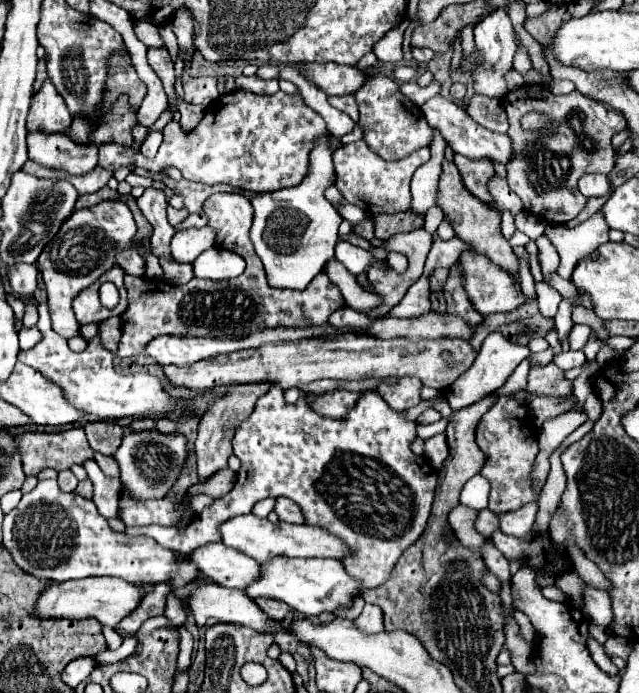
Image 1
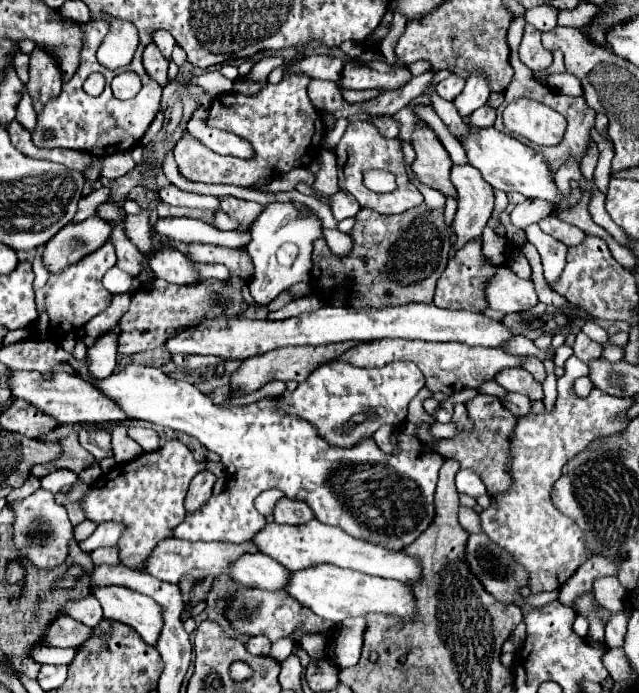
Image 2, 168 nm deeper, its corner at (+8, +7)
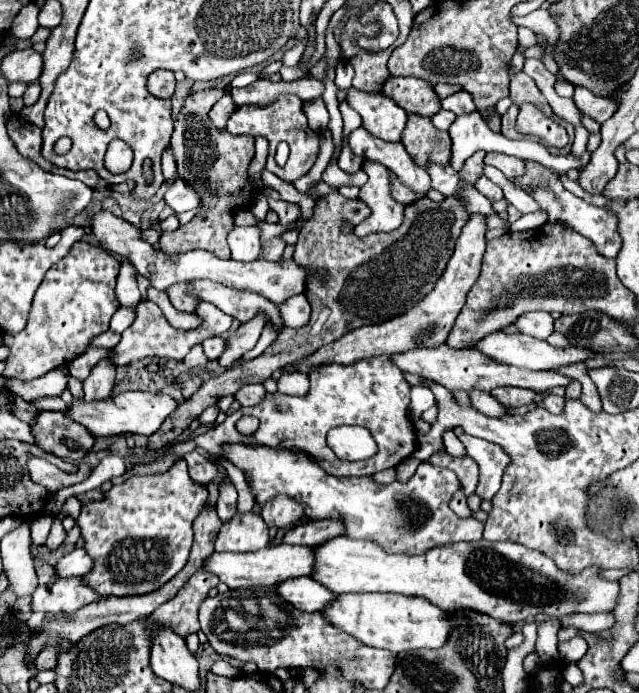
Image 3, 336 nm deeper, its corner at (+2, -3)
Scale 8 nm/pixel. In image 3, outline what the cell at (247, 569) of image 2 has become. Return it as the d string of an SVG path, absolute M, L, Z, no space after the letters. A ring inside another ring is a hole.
M314 578L286 580L278 584L278 594L304 612L322 612L336 600L336 594L332 594L332 590L324 588Z

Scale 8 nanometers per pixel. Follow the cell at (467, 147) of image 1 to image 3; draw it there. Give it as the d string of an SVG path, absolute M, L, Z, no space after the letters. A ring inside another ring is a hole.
M526 162L526 176L518 182L514 182L516 186L528 190L532 188L532 196L534 200L540 204L542 210L548 212L548 220L550 222L568 222L568 226L572 226L578 234L590 238L598 250L598 254L606 256L606 258L616 258L618 252L620 252L620 234L618 234L618 228L616 228L616 214L612 214L610 210L604 210L604 208L598 208L598 206L592 206L588 202L584 202L582 198L570 194L568 190L562 188L560 180L544 166L536 164L536 162Z

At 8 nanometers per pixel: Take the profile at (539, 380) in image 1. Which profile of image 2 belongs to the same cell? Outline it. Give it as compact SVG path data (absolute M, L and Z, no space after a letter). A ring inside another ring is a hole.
M508 368L496 374L494 378L500 386L504 386L508 392L520 392L524 396L528 396L530 400L542 400L544 392L542 392L542 384L538 380L534 380L534 376L530 372L526 372L524 368Z

